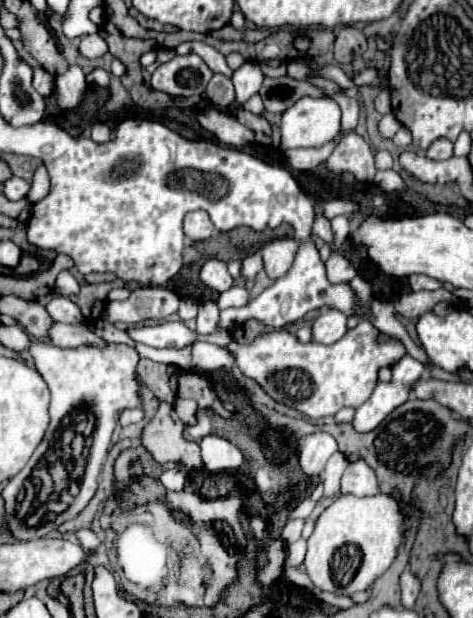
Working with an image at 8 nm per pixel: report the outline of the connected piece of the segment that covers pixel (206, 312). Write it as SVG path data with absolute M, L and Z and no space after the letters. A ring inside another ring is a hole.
M206 301L204 305L200 305L200 311L198 311L198 317L196 317L196 331L200 335L210 335L210 333L216 333L220 329L220 317L218 317L220 309L214 301Z

